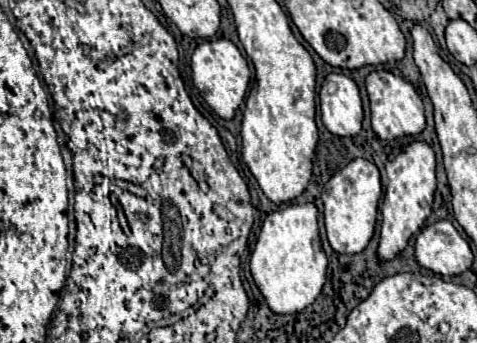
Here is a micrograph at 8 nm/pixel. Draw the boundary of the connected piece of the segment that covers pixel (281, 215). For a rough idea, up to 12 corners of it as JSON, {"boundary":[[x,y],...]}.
{"boundary":[[318,208],[266,216],[250,272],[272,312],[322,292]]}

